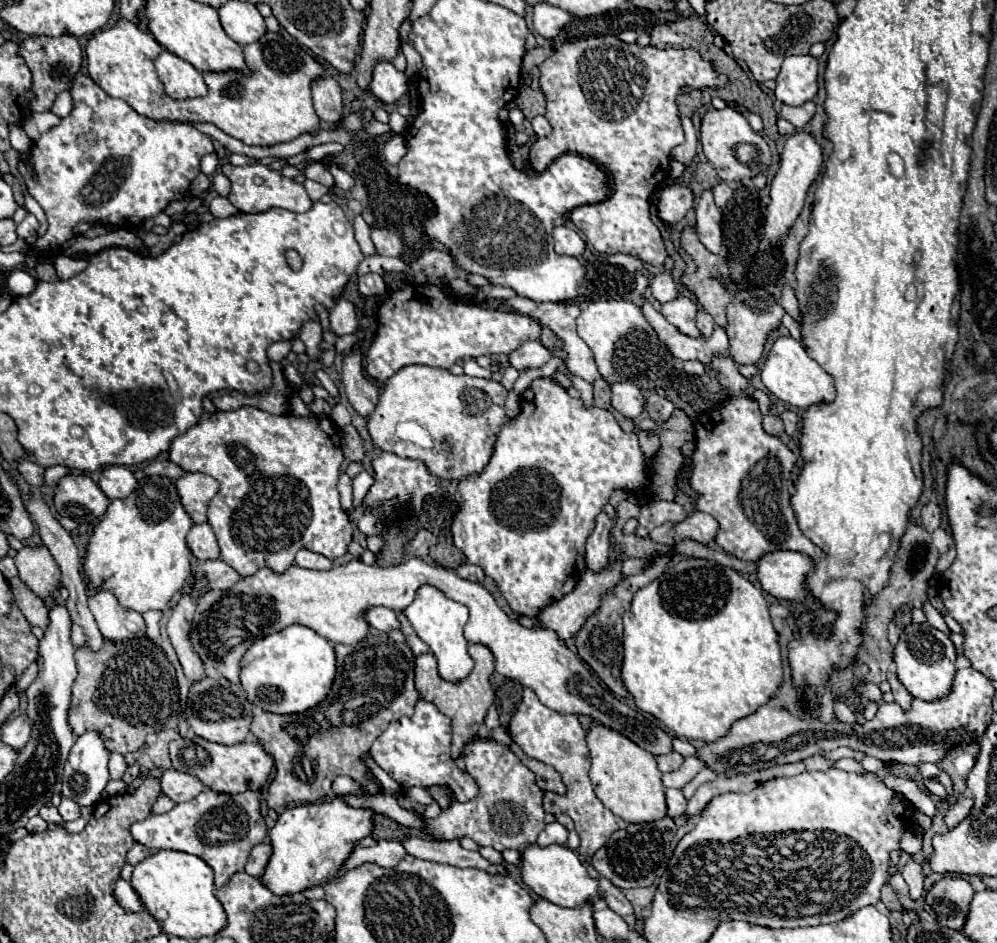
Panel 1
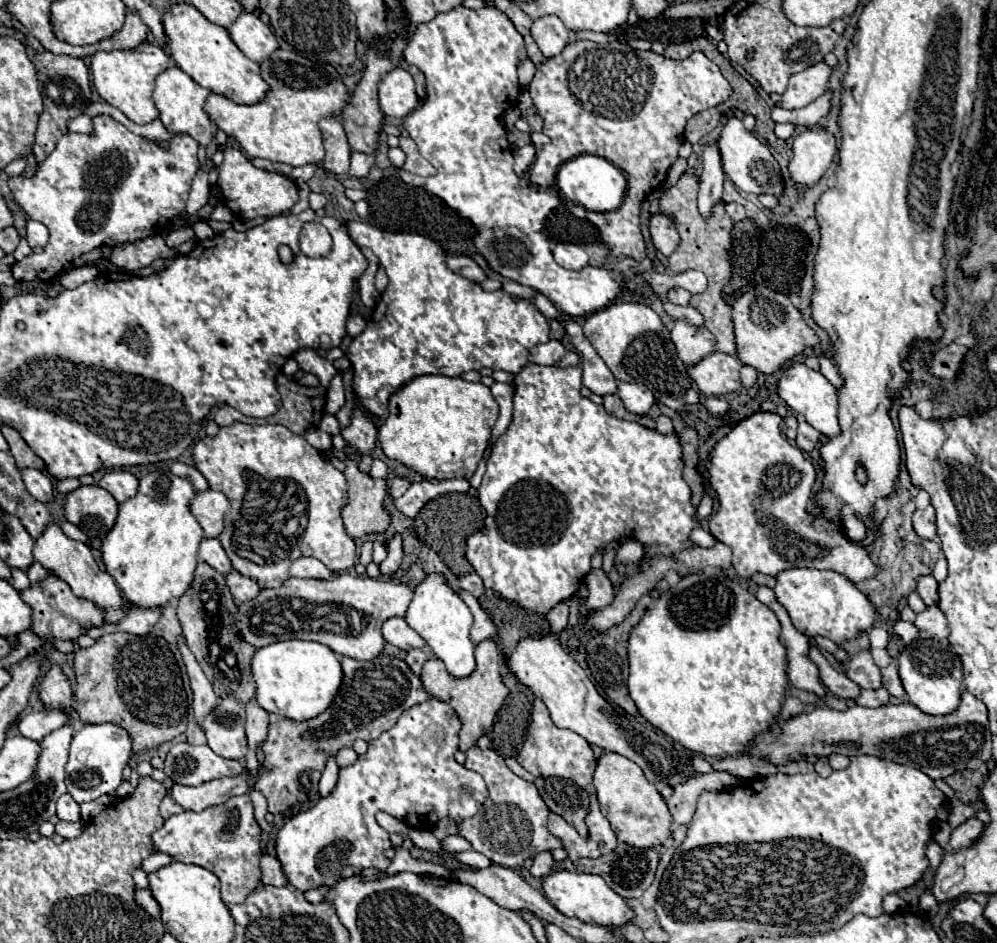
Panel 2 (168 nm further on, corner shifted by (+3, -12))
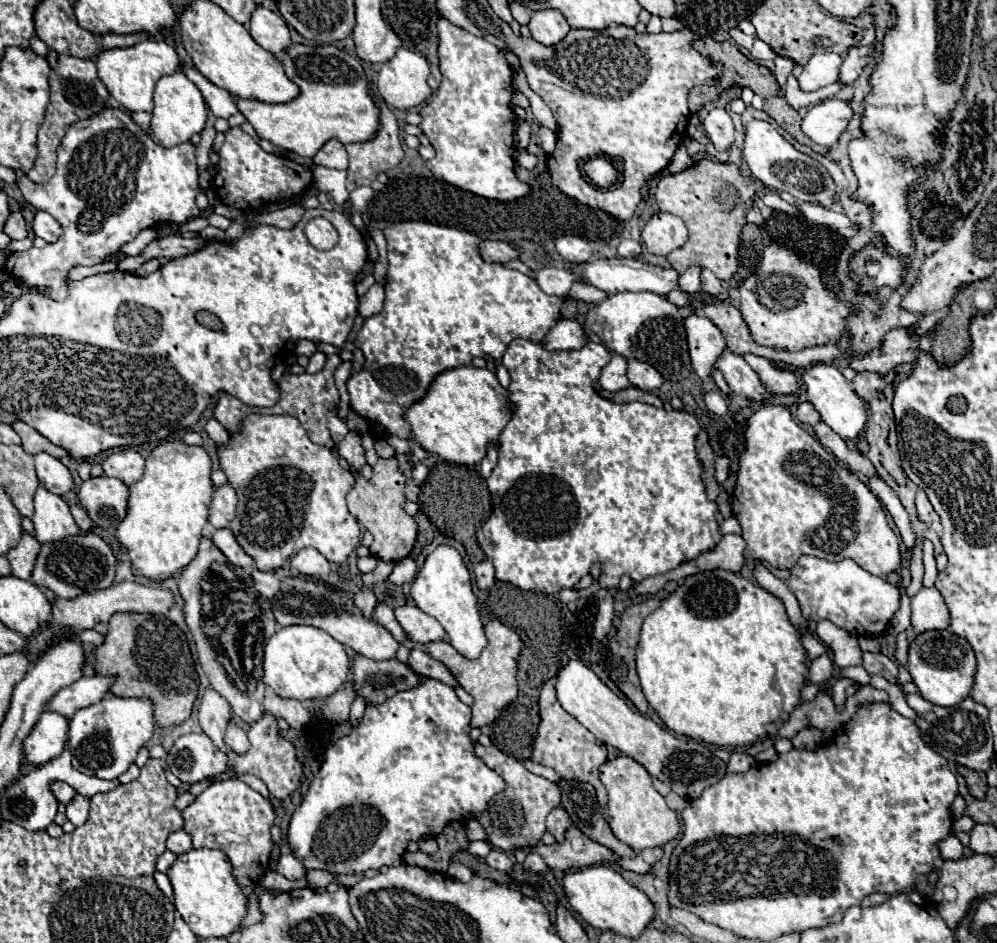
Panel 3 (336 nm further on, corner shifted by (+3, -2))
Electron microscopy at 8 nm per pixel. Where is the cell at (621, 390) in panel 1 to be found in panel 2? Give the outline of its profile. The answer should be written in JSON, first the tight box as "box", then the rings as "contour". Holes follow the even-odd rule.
{"box":[618,382,654,416],"contour":[[[620,382],[618,384],[618,396],[624,402],[624,408],[628,408],[628,412],[638,414],[638,416],[646,416],[650,406],[654,404],[652,392],[642,384]]]}

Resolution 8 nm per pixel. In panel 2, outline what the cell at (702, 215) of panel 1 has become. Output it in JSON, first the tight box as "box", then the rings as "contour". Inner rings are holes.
{"box":[698,142,726,216],"contour":[[[710,142],[702,154],[702,174],[700,174],[700,192],[698,192],[698,212],[700,216],[712,216],[714,204],[722,198],[722,184],[726,180],[720,164],[720,152],[716,142]]]}

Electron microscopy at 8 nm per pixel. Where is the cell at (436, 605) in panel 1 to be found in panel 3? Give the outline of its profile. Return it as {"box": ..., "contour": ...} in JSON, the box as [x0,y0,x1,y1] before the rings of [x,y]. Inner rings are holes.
{"box":[410,544,488,658],"contour":[[[440,544],[428,554],[428,558],[426,558],[424,566],[420,568],[416,580],[412,582],[410,596],[414,598],[416,606],[422,612],[430,614],[432,618],[436,618],[444,626],[444,630],[448,632],[448,642],[462,656],[466,656],[466,658],[478,658],[480,656],[480,652],[484,650],[488,640],[486,640],[484,626],[480,620],[480,610],[478,610],[470,572],[466,568],[464,558],[460,556],[460,552],[454,546]]]}

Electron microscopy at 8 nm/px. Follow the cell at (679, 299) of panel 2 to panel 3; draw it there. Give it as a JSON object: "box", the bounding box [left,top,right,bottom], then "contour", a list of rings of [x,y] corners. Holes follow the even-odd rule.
{"box":[680,266,702,294],"contour":[[[690,266],[684,274],[680,274],[680,288],[688,294],[698,294],[702,290],[700,274],[702,274],[702,266]]]}

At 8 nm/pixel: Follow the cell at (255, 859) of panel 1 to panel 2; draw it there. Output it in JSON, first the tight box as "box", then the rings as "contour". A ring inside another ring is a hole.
{"box":[260,854,286,886],"contour":[[[264,854],[260,858],[260,872],[262,872],[262,884],[270,884],[270,886],[286,886],[286,878],[282,874],[280,862],[274,856]]]}

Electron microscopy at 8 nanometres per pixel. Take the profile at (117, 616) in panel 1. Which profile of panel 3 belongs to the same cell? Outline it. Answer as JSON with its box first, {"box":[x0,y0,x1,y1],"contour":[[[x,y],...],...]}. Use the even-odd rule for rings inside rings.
{"box":[32,484,84,542],"contour":[[[40,484],[36,494],[34,494],[32,522],[34,522],[34,528],[36,528],[36,540],[38,542],[58,542],[64,536],[84,534],[76,526],[64,498],[48,492],[44,488],[44,484]]]}

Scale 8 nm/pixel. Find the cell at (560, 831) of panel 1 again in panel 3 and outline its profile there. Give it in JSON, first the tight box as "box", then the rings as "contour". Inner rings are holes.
{"box":[522,854,548,872],"contour":[[[528,854],[522,866],[524,866],[524,870],[530,870],[530,872],[546,872],[548,870],[548,866],[544,864],[544,860],[538,854]]]}

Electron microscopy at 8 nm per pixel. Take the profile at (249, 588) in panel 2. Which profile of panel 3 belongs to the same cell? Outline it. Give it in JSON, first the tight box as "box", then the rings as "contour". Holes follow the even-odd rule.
{"box":[252,570,280,598],"contour":[[[254,570],[252,572],[256,590],[264,596],[264,598],[274,598],[280,592],[280,578],[274,572],[260,572]]]}

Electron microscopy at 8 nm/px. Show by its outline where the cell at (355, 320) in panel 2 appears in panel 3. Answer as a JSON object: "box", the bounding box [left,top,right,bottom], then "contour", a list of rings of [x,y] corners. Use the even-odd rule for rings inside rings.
{"box":[358,284,384,318],"contour":[[[374,284],[362,298],[360,298],[360,306],[358,306],[358,312],[364,316],[364,318],[370,318],[372,314],[378,314],[382,310],[382,304],[384,304],[384,288],[382,284]]]}

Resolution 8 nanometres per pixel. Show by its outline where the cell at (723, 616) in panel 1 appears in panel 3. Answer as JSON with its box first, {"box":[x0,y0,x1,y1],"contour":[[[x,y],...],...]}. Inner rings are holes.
{"box":[636,570,808,748],"contour":[[[708,570],[708,572],[700,572],[700,574],[694,574],[686,580],[682,580],[678,590],[674,594],[670,594],[662,602],[662,606],[644,620],[638,650],[636,650],[636,668],[638,668],[642,692],[648,700],[648,704],[650,704],[650,708],[656,710],[656,714],[662,718],[662,722],[676,734],[694,738],[698,742],[716,744],[716,746],[722,746],[722,748],[740,748],[740,746],[760,742],[762,738],[774,734],[788,720],[790,712],[800,704],[800,690],[804,688],[806,674],[808,674],[806,660],[808,660],[806,650],[800,642],[798,630],[788,620],[784,604],[776,596],[772,596],[770,592],[760,588],[758,584],[752,584],[744,576],[732,574],[732,572],[726,572],[726,570]]]}

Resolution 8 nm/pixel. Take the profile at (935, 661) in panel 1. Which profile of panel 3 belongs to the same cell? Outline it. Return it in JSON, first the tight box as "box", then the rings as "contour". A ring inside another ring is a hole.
{"box":[906,630,976,706],"contour":[[[930,630],[922,632],[910,644],[906,668],[924,700],[936,706],[958,706],[964,698],[970,696],[976,674],[976,658],[968,640],[950,630]]]}

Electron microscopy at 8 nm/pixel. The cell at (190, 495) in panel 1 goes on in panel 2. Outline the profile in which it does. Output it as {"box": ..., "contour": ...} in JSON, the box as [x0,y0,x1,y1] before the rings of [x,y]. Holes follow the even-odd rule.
{"box":[190,490,230,538],"contour":[[[204,490],[196,492],[196,496],[190,500],[190,512],[198,520],[198,524],[204,530],[206,538],[218,538],[224,528],[224,514],[230,508],[228,498],[222,492],[216,490]]]}

